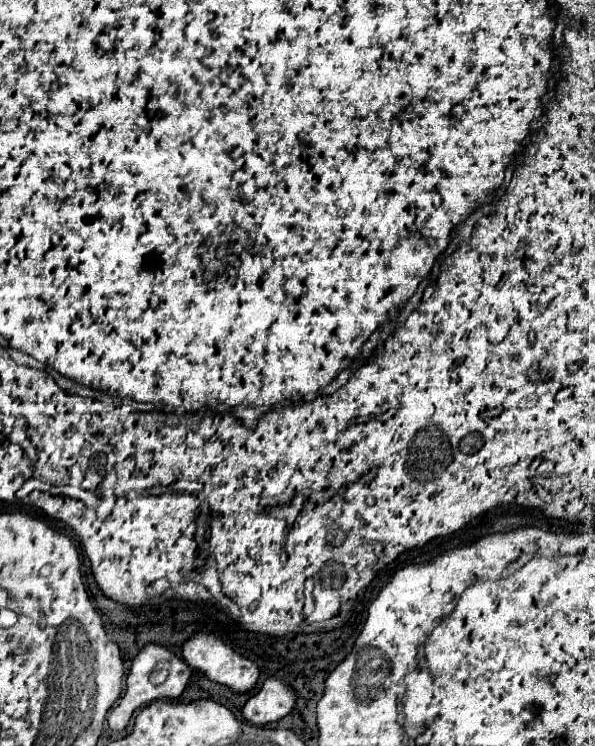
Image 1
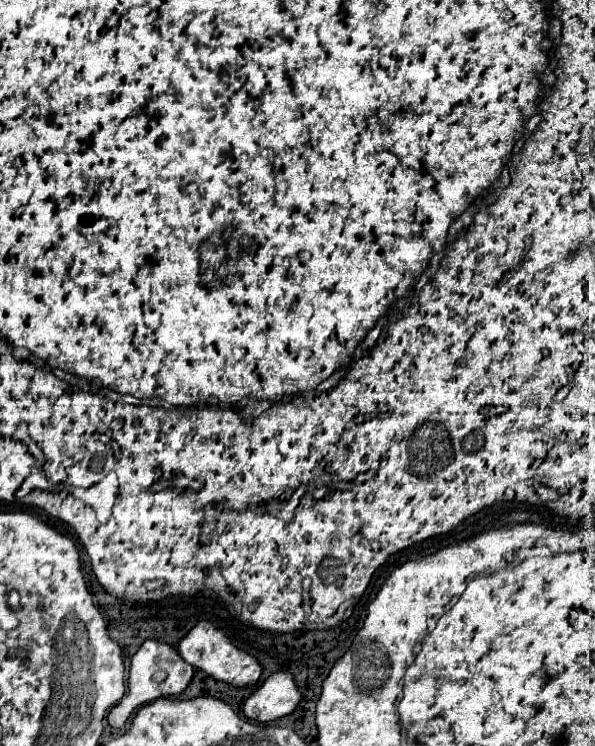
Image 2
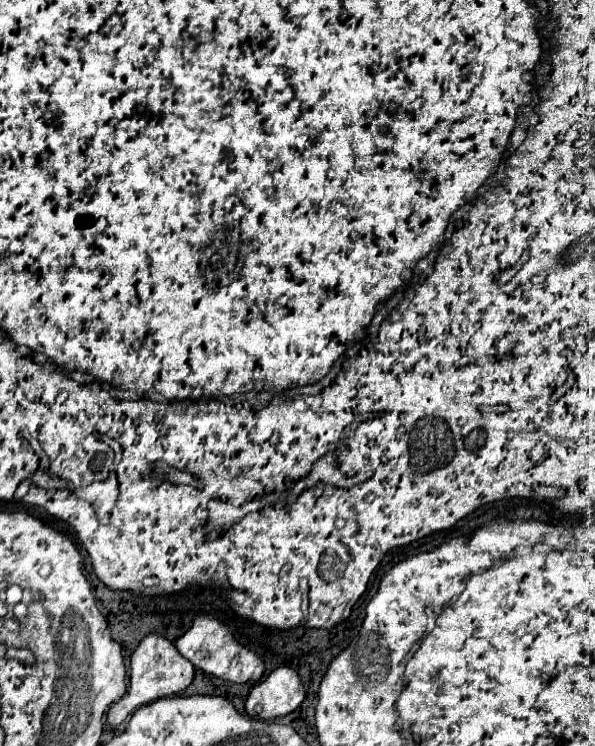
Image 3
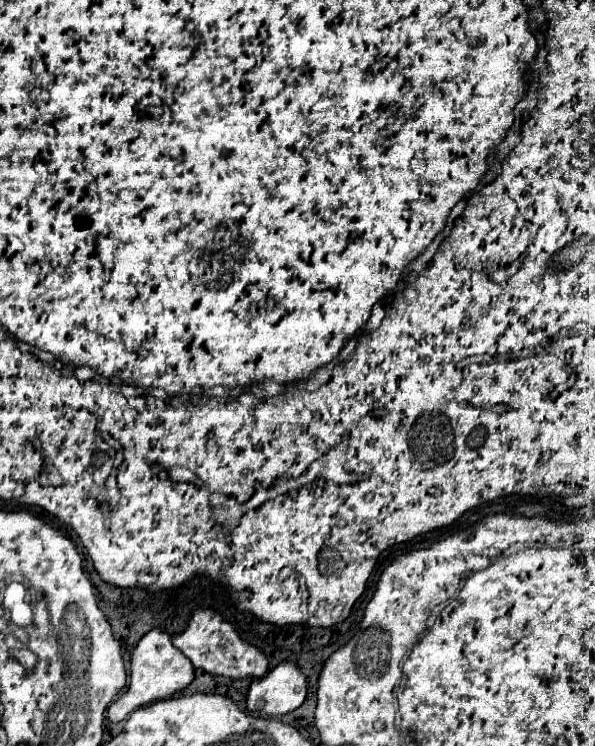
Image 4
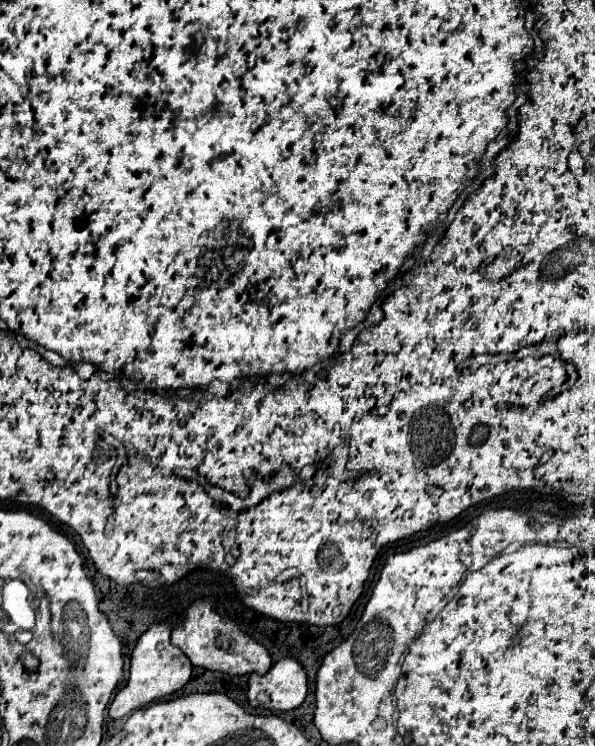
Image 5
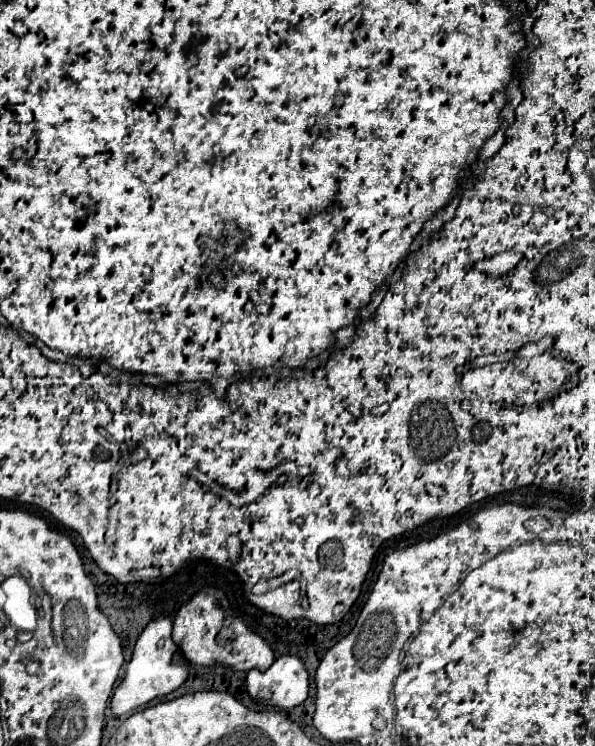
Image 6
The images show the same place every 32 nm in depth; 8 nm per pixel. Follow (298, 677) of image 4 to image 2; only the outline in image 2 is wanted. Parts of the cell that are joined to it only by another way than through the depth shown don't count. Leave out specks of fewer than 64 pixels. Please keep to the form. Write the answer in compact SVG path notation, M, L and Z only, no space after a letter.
M288 670L270 674L244 702L244 714L256 722L272 722L288 716L302 700L300 686Z

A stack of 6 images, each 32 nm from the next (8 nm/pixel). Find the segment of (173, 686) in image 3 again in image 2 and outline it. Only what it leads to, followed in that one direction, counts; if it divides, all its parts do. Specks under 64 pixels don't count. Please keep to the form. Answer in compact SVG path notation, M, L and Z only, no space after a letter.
M158 638L144 640L144 644L132 656L130 676L128 676L128 690L126 690L124 698L118 704L114 704L114 708L108 712L108 724L112 728L120 728L128 720L128 716L134 710L138 710L140 706L150 704L158 698L178 696L190 684L192 676L194 676L194 668L186 664L186 660L178 654L178 650L174 646L170 646L168 642L158 640Z

